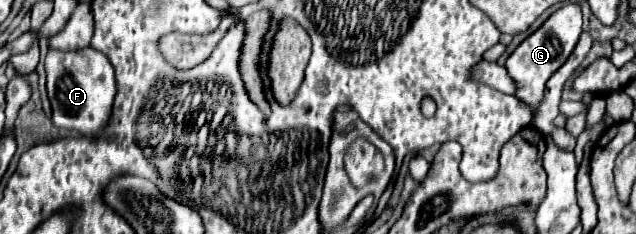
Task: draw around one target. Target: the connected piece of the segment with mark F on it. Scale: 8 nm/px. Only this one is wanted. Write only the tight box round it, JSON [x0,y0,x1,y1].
[46,48,116,136]

